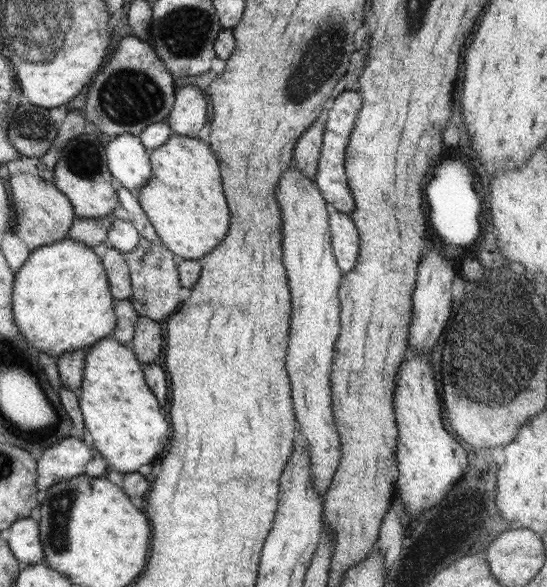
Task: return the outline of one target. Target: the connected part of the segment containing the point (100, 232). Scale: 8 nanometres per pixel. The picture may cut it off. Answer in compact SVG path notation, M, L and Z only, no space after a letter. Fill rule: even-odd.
M113 213L99 218L76 217L69 229L68 238L88 245L89 248L94 248L96 244L104 243L115 219L116 216Z

